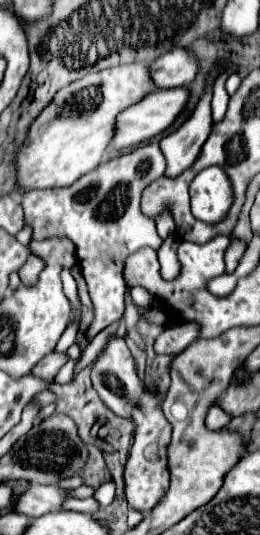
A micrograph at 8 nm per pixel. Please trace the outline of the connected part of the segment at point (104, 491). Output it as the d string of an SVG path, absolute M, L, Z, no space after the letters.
M113 481L103 483L103 485L95 491L95 495L93 495L93 497L97 499L99 509L103 509L103 507L111 505L111 503L113 503L113 497L115 497L115 485L113 485Z

